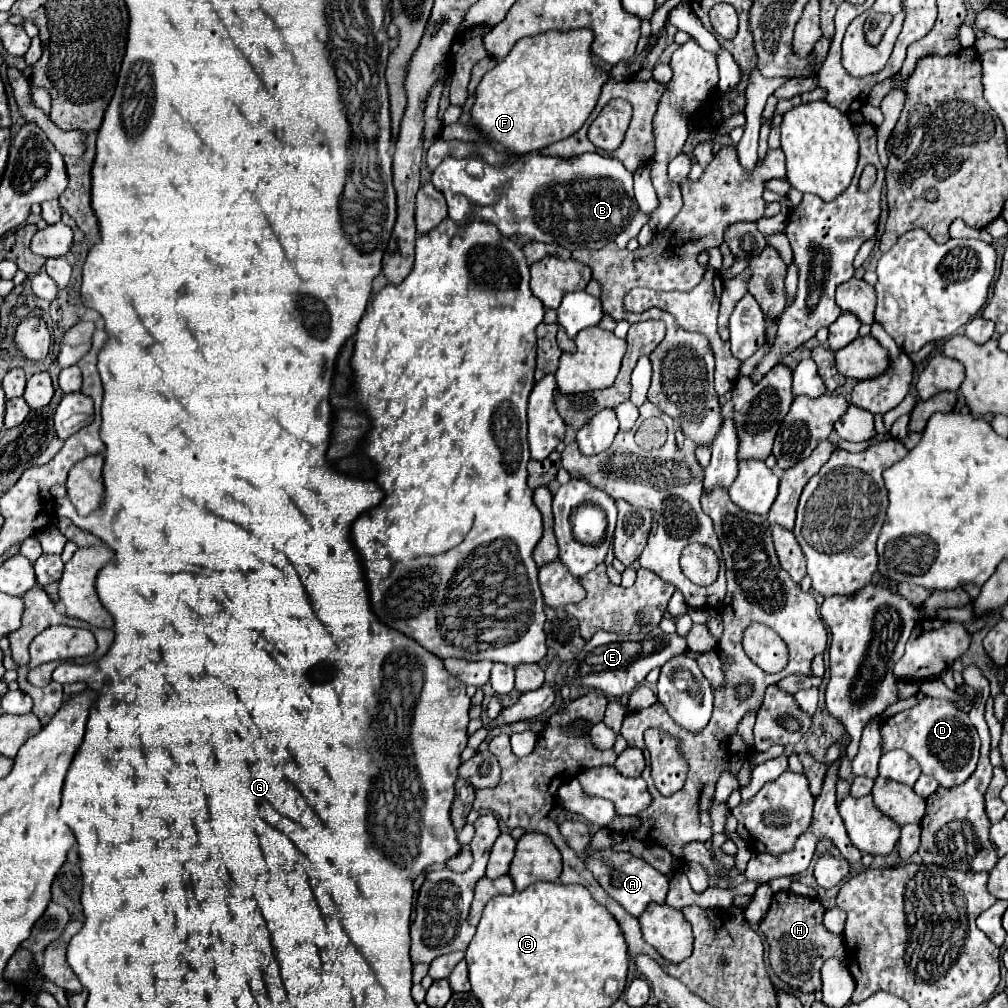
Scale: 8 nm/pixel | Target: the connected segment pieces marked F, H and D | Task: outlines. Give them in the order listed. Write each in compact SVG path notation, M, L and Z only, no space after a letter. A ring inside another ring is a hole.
M587 28L565 34L545 32L541 36L521 38L513 50L479 82L475 104L471 108L471 124L485 136L489 144L499 144L515 156L537 152L557 140L569 138L585 124L597 104L601 86L607 82L607 72L595 68L591 62L591 40L593 32Z
M791 891L777 892L773 896L773 902L769 906L769 912L765 914L763 922L759 924L761 932L767 936L769 940L769 962L773 966L773 970L781 976L781 980L801 992L819 992L823 988L823 980L821 980L821 966L825 964L825 960L829 958L843 958L845 956L845 942L843 942L843 936L839 934L833 934L829 932L823 924L821 924L821 918L823 918L823 912L825 908L821 906L819 900L813 900L805 896L799 896Z
M925 696L913 708L903 710L883 722L881 750L905 750L919 762L923 774L929 774L941 786L951 788L963 784L975 772L979 760L979 736L973 724L969 724L969 714L959 710L955 702Z

